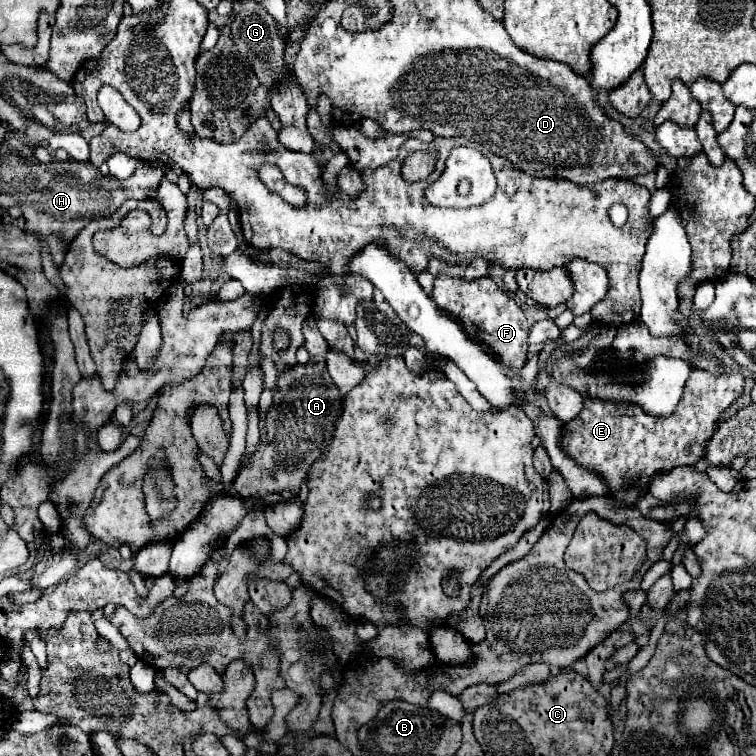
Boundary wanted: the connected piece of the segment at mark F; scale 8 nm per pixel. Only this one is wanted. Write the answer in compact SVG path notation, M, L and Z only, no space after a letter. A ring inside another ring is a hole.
M441 274L435 278L433 298L439 308L449 312L453 318L457 318L465 328L481 330L481 332L469 332L471 338L479 344L485 344L495 352L505 366L521 368L527 358L527 332L529 324L521 310L521 306L515 302L515 298L499 288L491 278L481 276L475 280L463 280L457 276Z

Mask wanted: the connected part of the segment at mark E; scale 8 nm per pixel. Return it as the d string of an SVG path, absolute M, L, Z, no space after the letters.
M693 370L685 382L681 402L675 414L671 414L669 418L649 416L635 404L603 402L589 397L585 400L585 408L579 412L579 416L563 426L563 450L581 466L605 476L611 498L615 498L623 506L635 506L637 498L647 492L649 482L657 472L665 472L675 466L691 466L699 458L703 458L703 446L709 440L709 436L713 436L715 432L715 424L711 420L717 420L721 412L727 408L727 404L735 402L741 396L743 386L745 386L745 376L741 372L715 376L705 370Z

